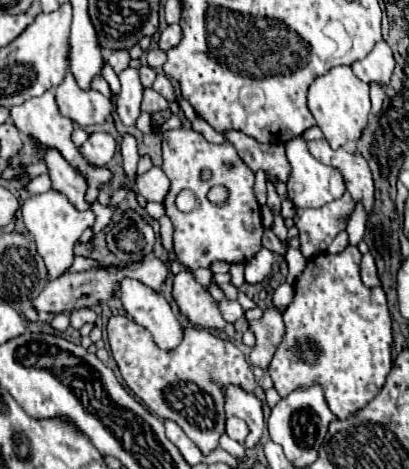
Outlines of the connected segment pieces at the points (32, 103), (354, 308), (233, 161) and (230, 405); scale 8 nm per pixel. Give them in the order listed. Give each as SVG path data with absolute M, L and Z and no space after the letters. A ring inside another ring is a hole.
M46 91L46 93L40 95L40 97L32 97L32 99L28 99L28 101L22 103L22 105L12 107L12 109L10 109L10 117L12 117L14 125L16 125L26 137L34 137L34 139L40 141L40 143L58 149L58 151L62 153L62 157L78 171L78 175L82 175L82 177L86 179L86 185L88 185L88 189L86 189L86 203L92 205L94 201L98 201L98 193L100 193L104 187L110 185L110 181L112 181L114 175L112 175L106 167L98 167L98 165L90 163L90 161L80 153L80 149L72 143L74 121L68 119L68 117L64 117L64 115L60 115L58 105L56 105L56 101L54 101L54 95L52 95L50 91Z
M348 245L340 253L322 253L310 259L294 283L294 297L282 313L284 319L284 339L278 345L268 373L274 381L274 389L280 397L290 395L298 387L312 387L318 383L324 389L326 403L330 411L338 419L348 419L358 413L370 399L378 395L382 389L390 369L392 369L392 327L390 313L386 305L386 295L382 287L368 289L360 279L360 259L362 253L358 247Z
M170 129L162 133L162 151L164 151L164 165L162 171L170 179L170 191L164 199L166 215L174 223L174 251L178 261L184 267L198 269L210 267L214 261L226 263L246 263L250 261L260 245L262 239L262 215L260 205L254 197L254 173L242 163L230 143L210 143L204 135L196 133L194 129ZM202 169L210 169L212 177L208 181L200 179ZM212 185L222 185L228 191L228 199L222 207L208 201L206 193ZM182 189L190 189L198 205L190 213L182 213L176 207L176 195Z
M226 387L226 415L236 415L246 421L250 433L244 439L244 449L256 447L256 443L262 437L264 431L264 415L262 415L262 403L256 395L242 391L240 387Z

